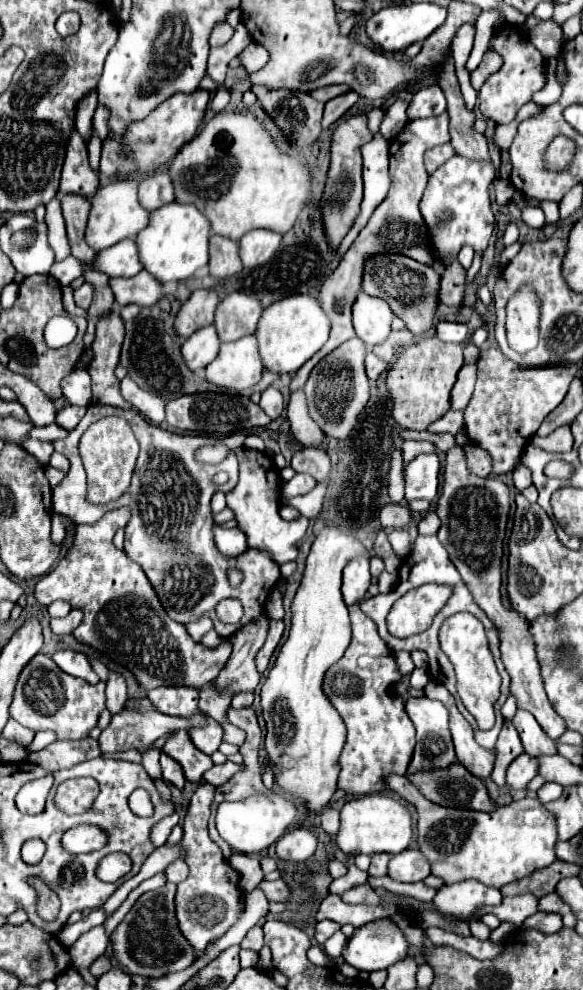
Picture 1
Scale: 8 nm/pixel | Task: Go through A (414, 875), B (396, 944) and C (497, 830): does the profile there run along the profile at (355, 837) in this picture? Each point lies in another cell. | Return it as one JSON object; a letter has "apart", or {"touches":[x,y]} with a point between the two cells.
{"A":{"touches":[400,851]},"B":"apart","C":{"touches":[393,794]}}

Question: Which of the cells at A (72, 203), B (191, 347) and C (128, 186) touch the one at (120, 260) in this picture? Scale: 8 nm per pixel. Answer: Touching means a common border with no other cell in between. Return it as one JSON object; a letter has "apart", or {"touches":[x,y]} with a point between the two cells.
{"A":{"touches":[93,258]},"B":"apart","C":{"touches":[115,243]}}

